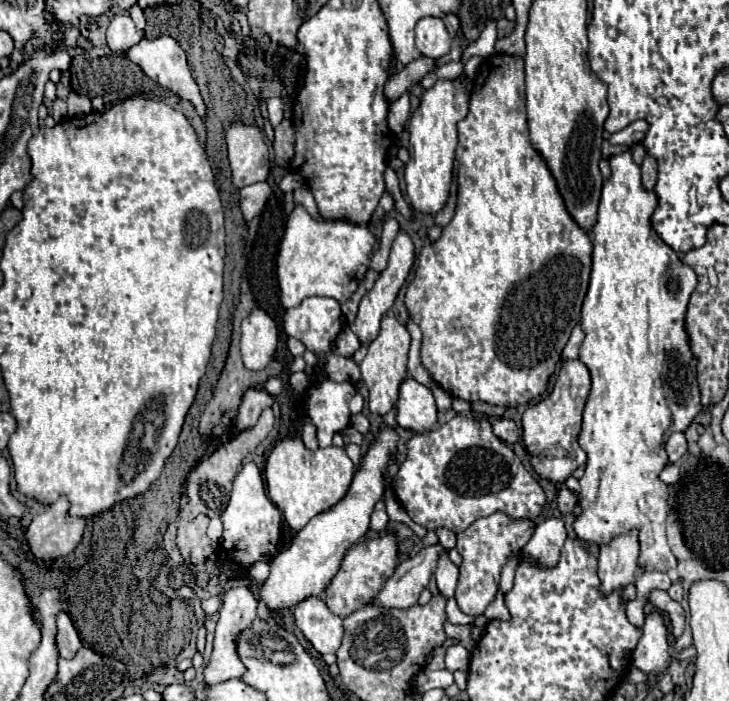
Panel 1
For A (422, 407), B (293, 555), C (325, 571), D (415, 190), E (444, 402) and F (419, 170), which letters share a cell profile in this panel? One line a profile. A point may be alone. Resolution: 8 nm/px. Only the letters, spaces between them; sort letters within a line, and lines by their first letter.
A
B C
D F
E

